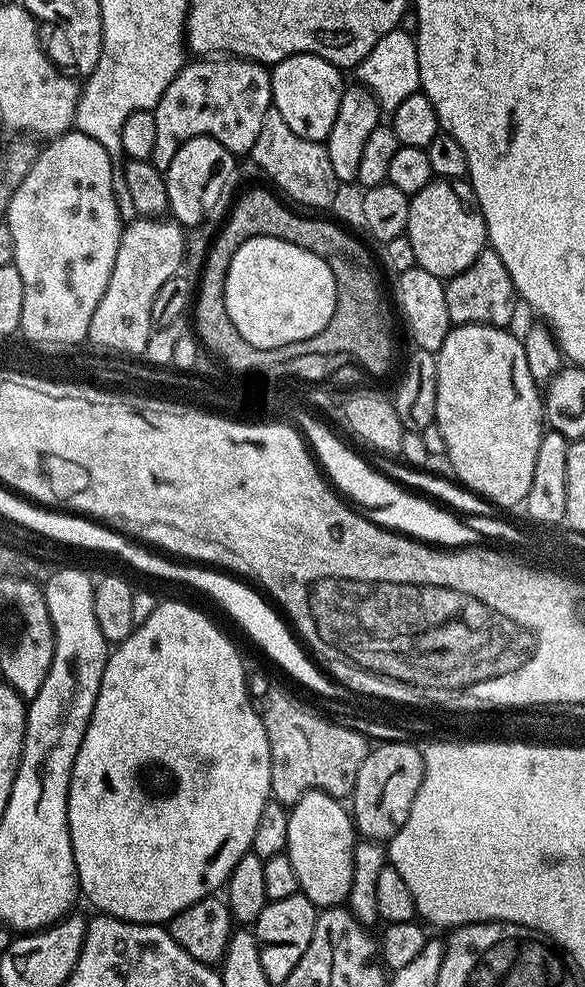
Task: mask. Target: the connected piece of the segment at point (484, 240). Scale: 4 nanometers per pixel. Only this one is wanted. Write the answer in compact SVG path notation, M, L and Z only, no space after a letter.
M434 178L410 197L408 231L417 265L430 274L447 278L462 274L488 244L488 227L471 183Z

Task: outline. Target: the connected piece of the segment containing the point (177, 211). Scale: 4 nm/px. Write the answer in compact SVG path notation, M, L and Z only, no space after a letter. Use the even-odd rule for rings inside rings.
M209 136L190 138L174 154L174 162L170 162L168 171L164 173L166 194L168 195L168 212L171 219L181 226L198 226L207 219L217 205L219 196L229 175L234 173L237 157L222 142Z

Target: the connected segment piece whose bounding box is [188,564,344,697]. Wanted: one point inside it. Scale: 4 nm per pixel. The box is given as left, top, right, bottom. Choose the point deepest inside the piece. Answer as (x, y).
(259, 619)

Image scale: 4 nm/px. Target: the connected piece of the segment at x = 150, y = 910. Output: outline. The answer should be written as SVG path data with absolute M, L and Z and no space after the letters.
M161 599L154 614L150 614L146 622L137 624L136 629L122 643L109 651L98 698L86 726L82 746L74 758L68 791L68 829L83 899L88 899L103 915L117 916L130 924L164 926L179 912L186 910L186 906L194 906L194 902L219 893L227 885L234 866L238 866L254 842L254 830L258 827L262 806L268 804L272 794L271 769L270 742L264 721L250 695L250 676L244 673L244 660L239 650L206 613L180 600Z

